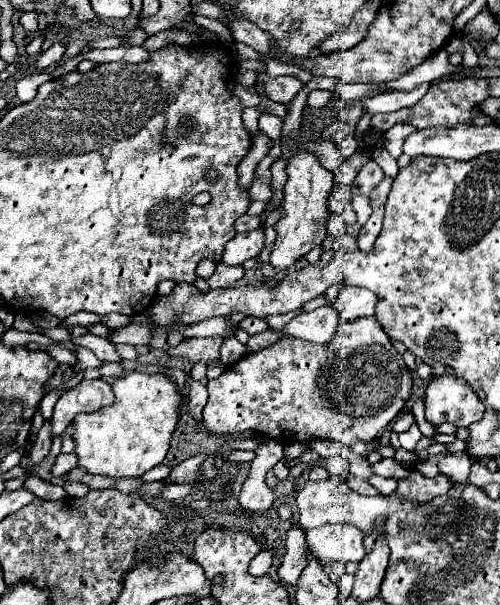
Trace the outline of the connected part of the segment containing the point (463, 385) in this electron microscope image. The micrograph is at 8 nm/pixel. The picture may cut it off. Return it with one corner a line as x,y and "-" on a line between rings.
439,375
425,389
425,419
431,425
447,421
455,427
469,427
483,417
483,411
481,399
461,377

